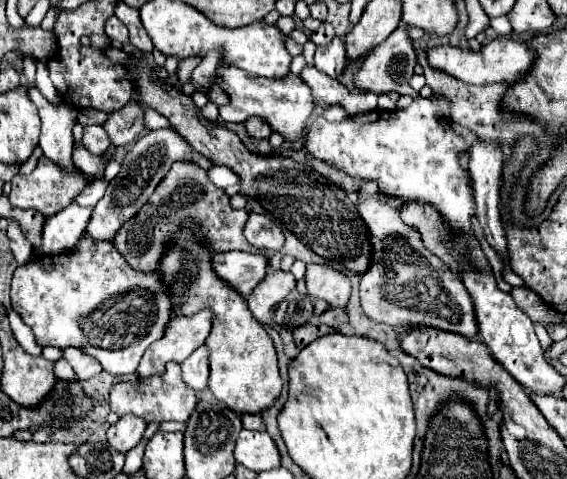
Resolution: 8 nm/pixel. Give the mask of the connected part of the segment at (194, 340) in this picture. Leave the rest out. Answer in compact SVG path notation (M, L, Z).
M201 310L193 316L175 316L161 340L153 342L149 350L145 350L141 364L137 368L139 376L153 376L165 370L167 362L181 364L193 350L203 346L209 336L213 322L211 310Z

